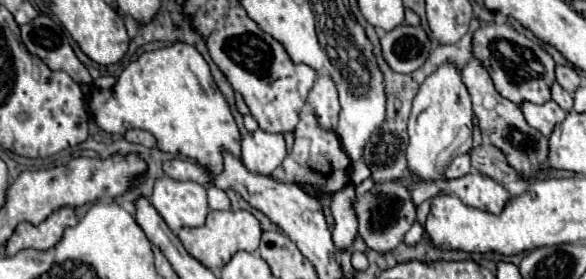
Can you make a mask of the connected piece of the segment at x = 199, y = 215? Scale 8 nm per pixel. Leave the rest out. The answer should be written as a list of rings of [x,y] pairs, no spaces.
[[[160,177],[150,201],[174,233],[182,227],[200,227],[208,215],[206,187],[196,181],[172,181],[170,177]]]

